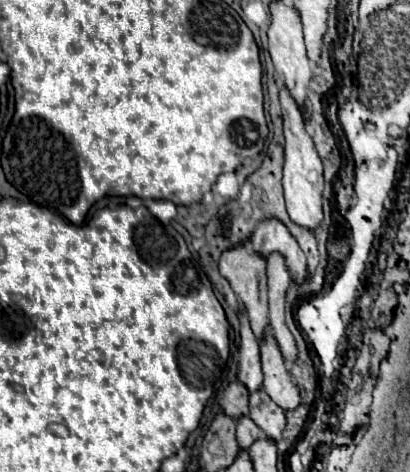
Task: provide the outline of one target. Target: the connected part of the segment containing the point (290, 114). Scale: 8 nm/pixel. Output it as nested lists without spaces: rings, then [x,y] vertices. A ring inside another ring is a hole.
[[[279,84],[279,98],[283,106],[283,124],[285,124],[285,168],[283,168],[283,192],[285,192],[285,206],[291,222],[303,226],[307,230],[317,230],[323,220],[321,210],[321,192],[323,192],[323,166],[321,158],[315,150],[313,138],[305,130],[303,112],[291,100],[287,88]]]

